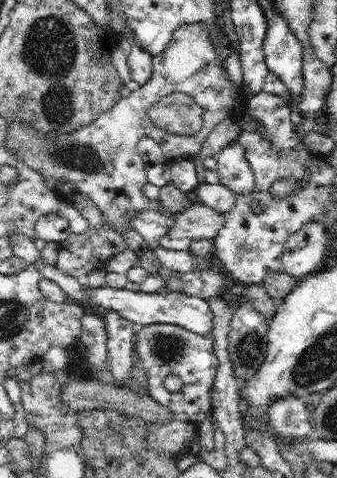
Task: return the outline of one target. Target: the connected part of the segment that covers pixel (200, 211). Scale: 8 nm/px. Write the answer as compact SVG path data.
M195 200L189 208L173 215L173 226L165 236L161 236L159 246L187 251L194 240L213 239L225 219L225 214Z

